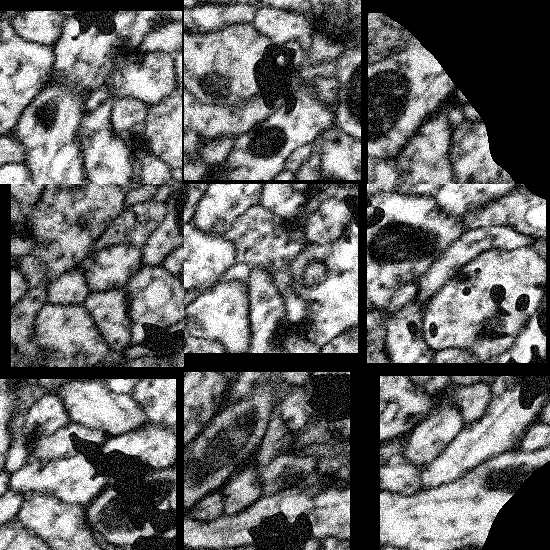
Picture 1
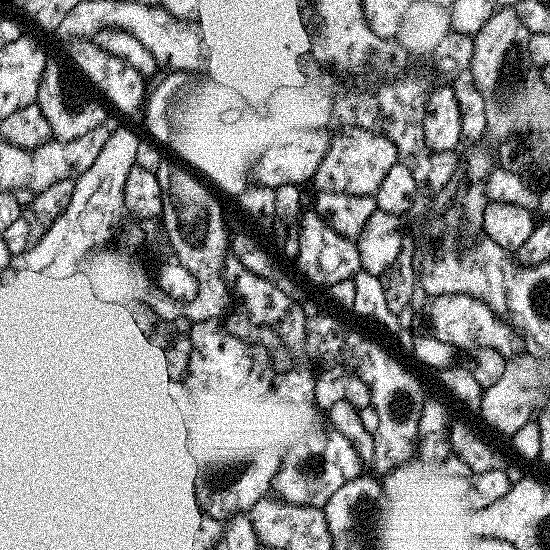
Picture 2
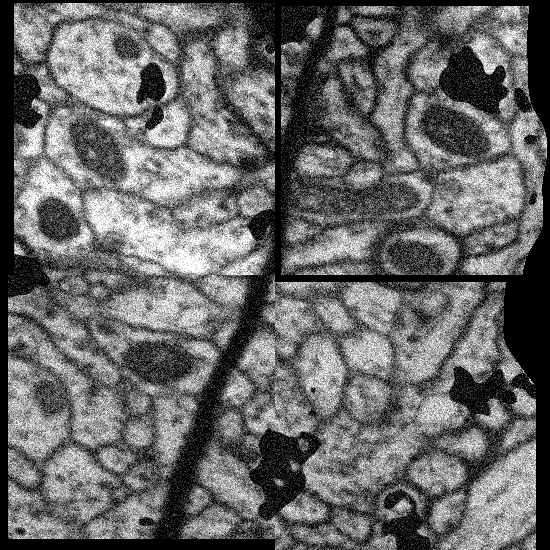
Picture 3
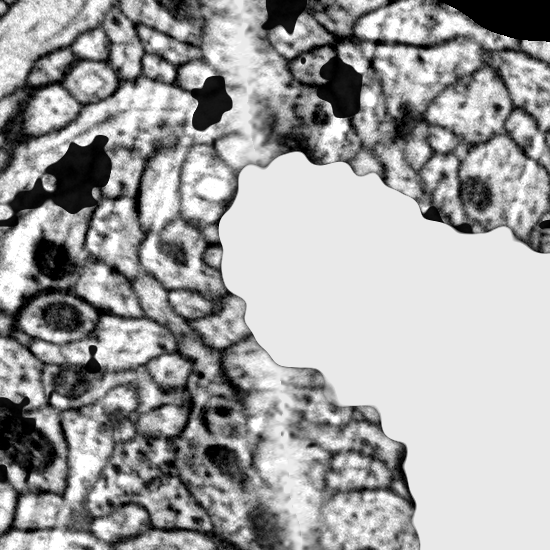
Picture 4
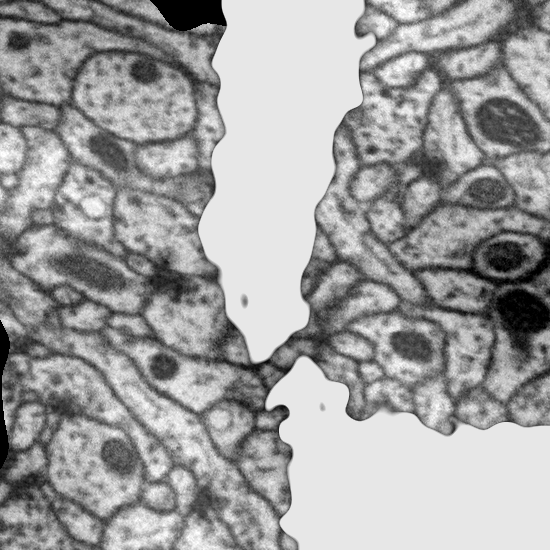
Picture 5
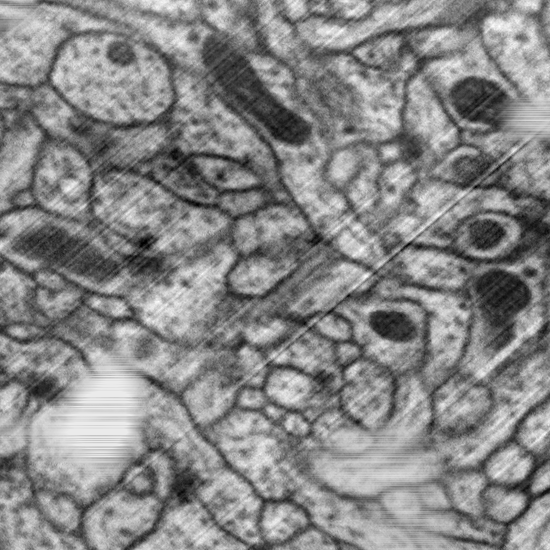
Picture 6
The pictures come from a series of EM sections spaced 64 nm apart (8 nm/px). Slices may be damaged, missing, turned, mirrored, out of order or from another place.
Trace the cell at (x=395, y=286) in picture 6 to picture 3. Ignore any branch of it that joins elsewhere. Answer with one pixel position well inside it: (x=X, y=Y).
(x=367, y=352)

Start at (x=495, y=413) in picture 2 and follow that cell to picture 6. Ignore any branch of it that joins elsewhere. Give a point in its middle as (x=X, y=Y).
(x=108, y=528)

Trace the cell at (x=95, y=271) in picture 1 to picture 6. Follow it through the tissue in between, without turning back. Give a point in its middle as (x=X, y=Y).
(x=288, y=388)

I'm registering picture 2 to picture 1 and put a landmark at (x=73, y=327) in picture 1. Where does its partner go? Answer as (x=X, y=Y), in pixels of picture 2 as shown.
(x=360, y=168)

